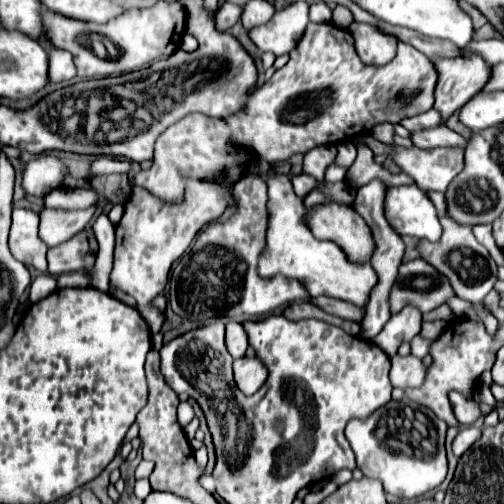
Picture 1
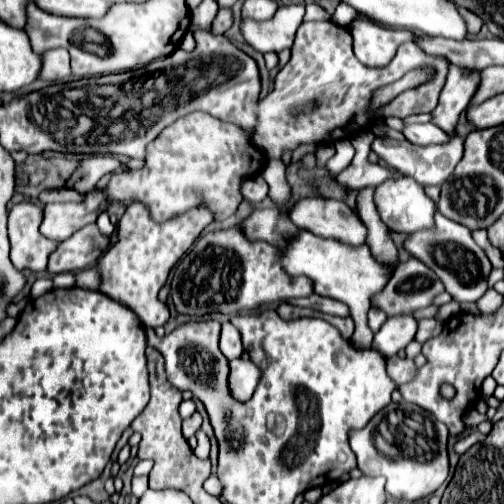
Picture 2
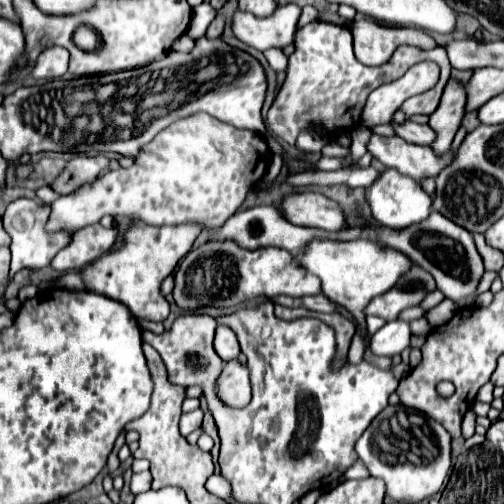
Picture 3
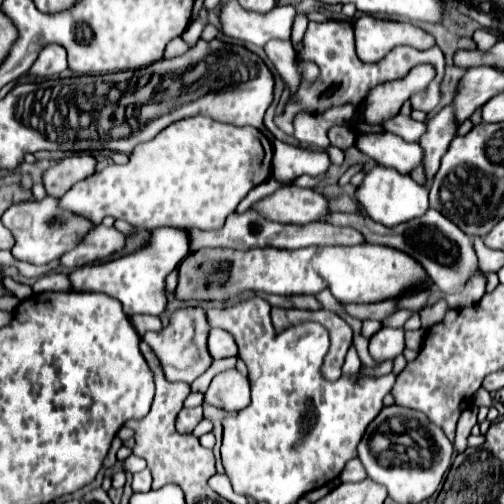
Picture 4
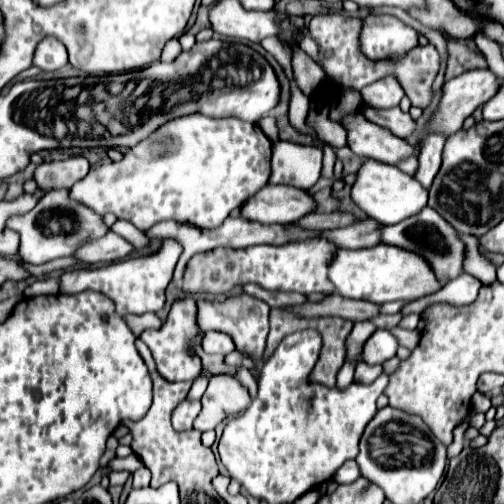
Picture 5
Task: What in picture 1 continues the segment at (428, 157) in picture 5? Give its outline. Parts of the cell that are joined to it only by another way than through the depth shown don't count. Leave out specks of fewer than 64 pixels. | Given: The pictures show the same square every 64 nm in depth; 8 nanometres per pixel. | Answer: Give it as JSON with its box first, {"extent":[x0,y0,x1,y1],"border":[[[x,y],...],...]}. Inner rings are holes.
{"extent":[432,58,490,124],"border":[[[432,58],[440,74],[436,86],[436,104],[444,124],[464,106],[474,94],[478,94],[490,80],[490,66],[480,58]]]}

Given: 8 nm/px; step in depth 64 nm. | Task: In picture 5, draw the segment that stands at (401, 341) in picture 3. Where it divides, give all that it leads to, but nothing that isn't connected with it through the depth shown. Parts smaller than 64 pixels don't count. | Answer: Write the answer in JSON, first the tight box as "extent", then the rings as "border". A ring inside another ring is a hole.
{"extent":[362,329,398,364],"border":[[[377,329],[366,340],[366,344],[362,348],[362,360],[366,364],[382,364],[384,360],[392,358],[396,354],[396,348],[398,348],[398,344],[392,338],[392,334],[388,334],[388,330],[385,329]],[[366,344],[368,344],[368,352],[366,352]]]}

